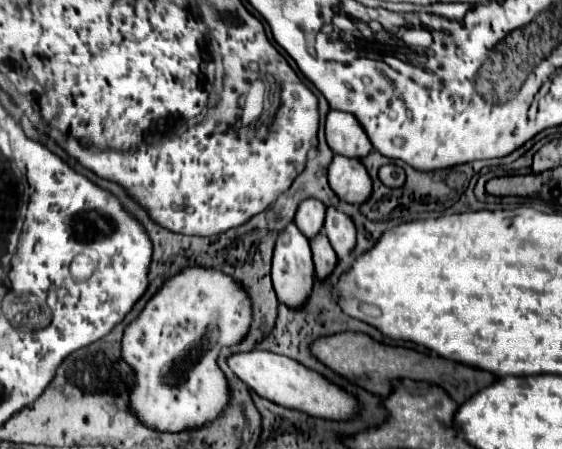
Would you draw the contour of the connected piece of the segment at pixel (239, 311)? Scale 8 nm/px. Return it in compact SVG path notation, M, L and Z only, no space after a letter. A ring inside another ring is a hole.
M191 267L165 281L141 315L125 327L123 359L137 373L131 407L139 419L161 431L201 427L227 405L227 381L217 367L221 347L235 345L247 335L251 307L239 283L221 271Z

